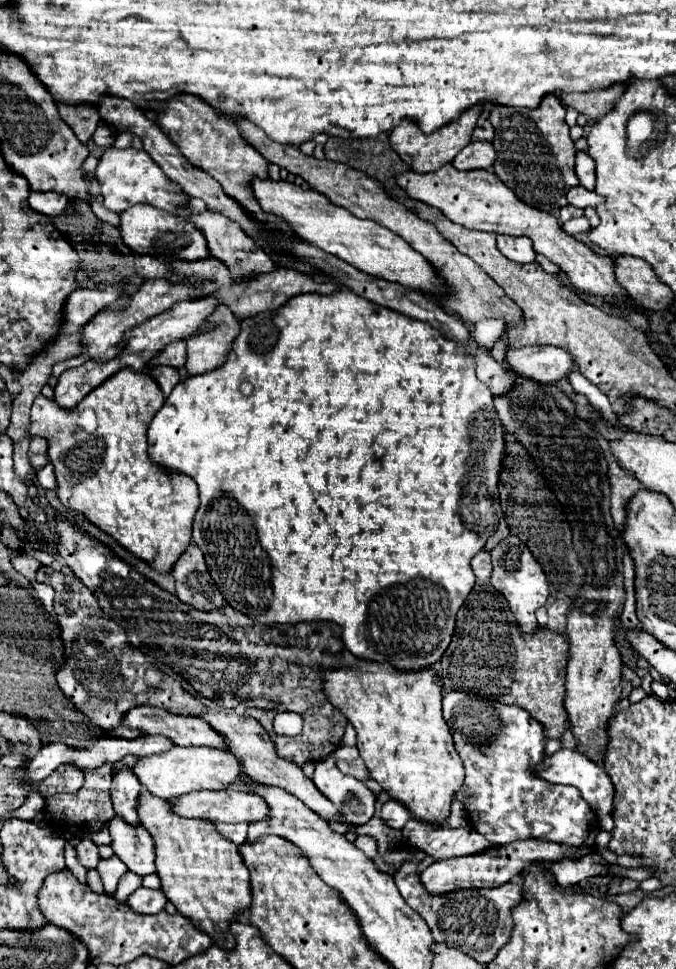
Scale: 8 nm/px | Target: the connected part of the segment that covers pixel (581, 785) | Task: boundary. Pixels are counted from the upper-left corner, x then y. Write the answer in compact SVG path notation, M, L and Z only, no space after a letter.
M558 750L546 758L546 764L542 764L538 772L542 772L542 776L554 784L576 786L598 816L612 812L614 788L610 776L600 764L592 762L578 750Z

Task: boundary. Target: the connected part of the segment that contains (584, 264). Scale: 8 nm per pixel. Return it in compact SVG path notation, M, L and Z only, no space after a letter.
M444 164L440 170L428 172L428 174L404 172L398 176L396 182L400 188L404 188L408 192L410 198L422 200L422 202L442 210L442 214L456 224L462 224L462 226L474 228L474 230L484 230L484 232L528 236L534 242L534 250L538 254L546 256L550 262L558 264L568 274L572 286L576 286L576 290L580 294L596 296L596 298L604 300L606 304L620 308L622 312L618 312L618 316L624 318L632 328L636 328L644 334L650 332L648 316L642 312L642 308L634 306L632 300L624 296L622 286L616 282L614 258L596 254L590 248L590 244L584 244L584 242L572 238L570 234L566 234L562 230L562 226L558 224L556 216L536 210L536 208L530 208L528 204L518 200L514 196L514 192L510 192L510 188L506 188L498 180L498 176L494 172L488 172L488 170L460 172L452 164Z

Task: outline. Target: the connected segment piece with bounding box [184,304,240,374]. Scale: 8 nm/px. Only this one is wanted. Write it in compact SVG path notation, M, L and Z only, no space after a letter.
M218 306L208 318L208 330L192 334L188 342L188 360L186 372L198 374L218 368L226 360L232 340L238 336L238 318L230 312L228 306Z

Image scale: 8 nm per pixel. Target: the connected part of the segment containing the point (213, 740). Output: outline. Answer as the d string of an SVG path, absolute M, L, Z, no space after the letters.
M136 706L122 718L122 726L140 730L142 734L162 734L180 746L218 746L226 748L226 742L200 718L172 714L156 706Z

